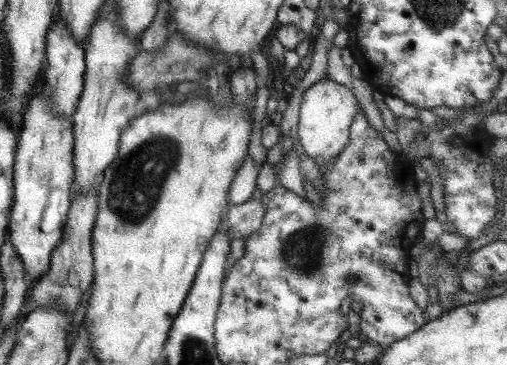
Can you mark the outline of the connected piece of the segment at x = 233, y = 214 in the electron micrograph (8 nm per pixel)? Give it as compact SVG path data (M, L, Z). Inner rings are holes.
M250 199L241 205L228 207L225 210L225 219L229 226L230 242L237 238L245 238L258 230L263 214L265 214L265 208L260 200Z

